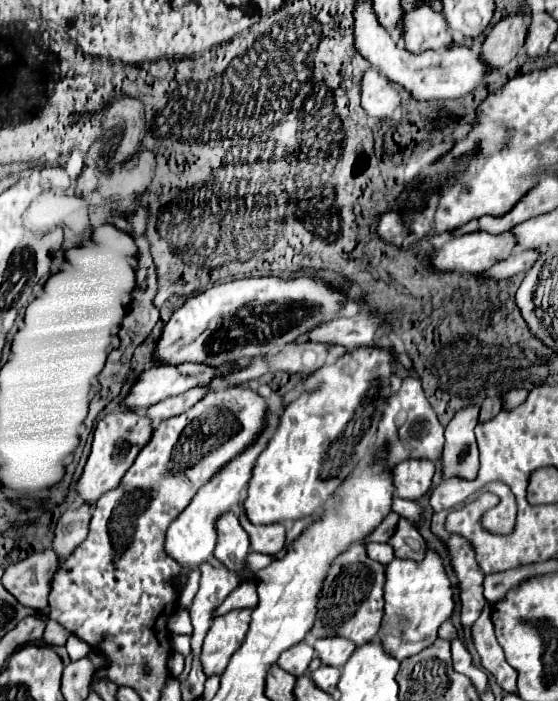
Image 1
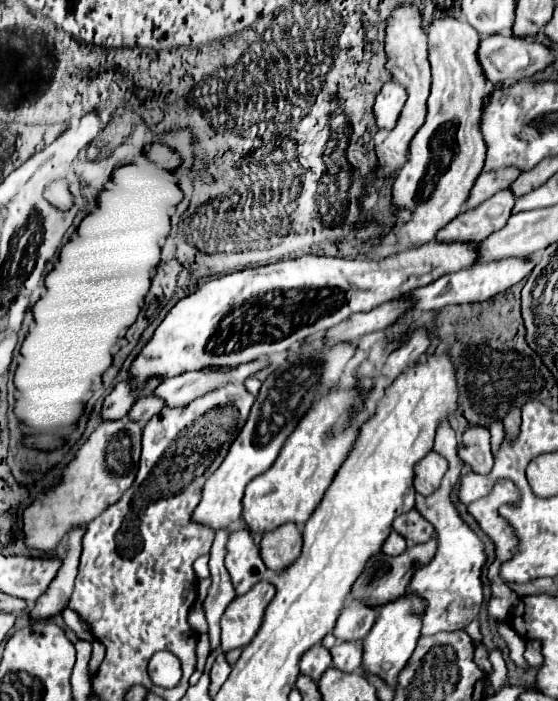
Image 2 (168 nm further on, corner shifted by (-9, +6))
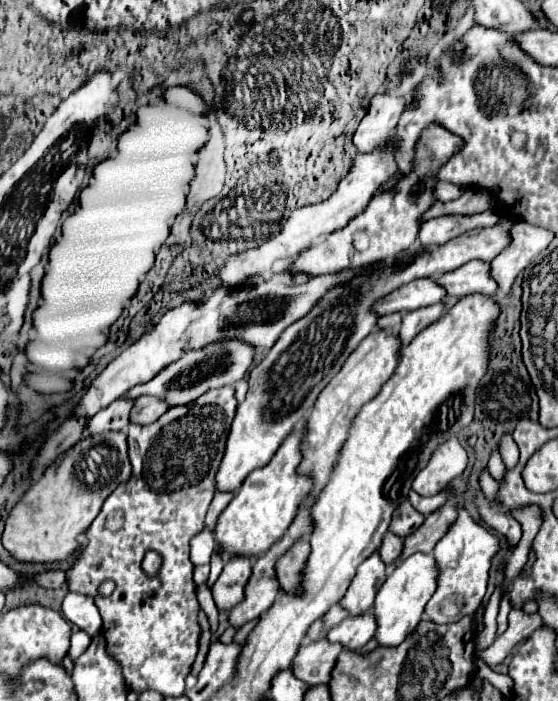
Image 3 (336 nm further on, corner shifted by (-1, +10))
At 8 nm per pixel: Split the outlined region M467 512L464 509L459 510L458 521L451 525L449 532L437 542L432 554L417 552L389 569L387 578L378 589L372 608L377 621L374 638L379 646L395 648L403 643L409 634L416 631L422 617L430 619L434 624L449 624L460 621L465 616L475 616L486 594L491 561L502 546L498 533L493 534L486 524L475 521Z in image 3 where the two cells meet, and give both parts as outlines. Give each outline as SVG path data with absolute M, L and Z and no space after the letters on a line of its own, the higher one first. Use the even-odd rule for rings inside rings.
M464 509L459 510L458 521L451 525L449 532L437 542L432 552L440 574L435 594L425 606L424 617L434 624L455 623L462 617L475 616L486 594L491 561L502 549L499 534L493 534L486 524L475 521L467 512Z
M417 552L407 557L404 561L398 562L392 569L389 569L387 578L378 589L372 612L377 621L377 631L374 638L379 646L395 648L403 643L405 638L416 631L424 617L424 609L427 602L435 594L438 586L438 564L433 554Z

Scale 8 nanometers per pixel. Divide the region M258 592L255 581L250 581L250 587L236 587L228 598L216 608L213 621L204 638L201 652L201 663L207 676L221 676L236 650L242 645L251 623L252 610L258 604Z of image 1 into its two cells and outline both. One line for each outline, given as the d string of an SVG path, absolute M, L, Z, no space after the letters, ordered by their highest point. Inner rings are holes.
M250 581L250 587L236 587L236 589L233 589L228 594L228 598L216 608L213 618L225 615L226 612L234 609L251 608L251 610L254 610L256 604L258 604L258 599L256 583L255 581Z
M251 608L234 609L233 611L226 612L225 615L213 618L204 638L201 652L201 663L207 676L221 676L224 673L232 655L236 653L236 650L242 645L246 637L246 632L251 623L251 614Z

